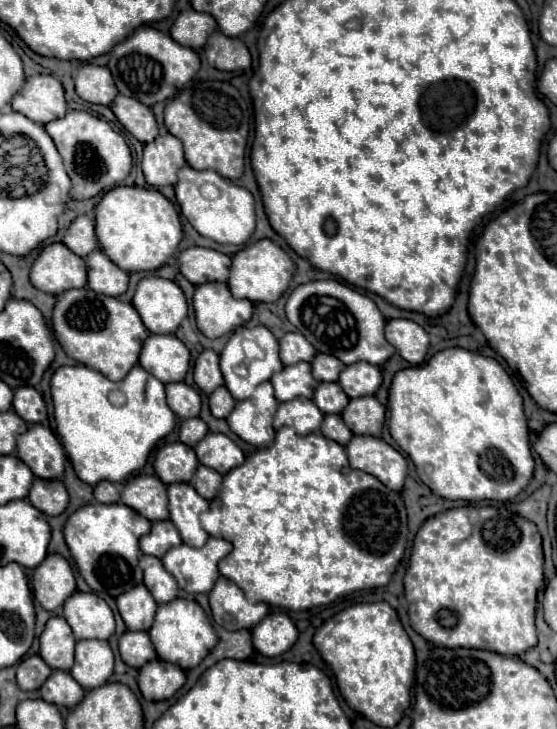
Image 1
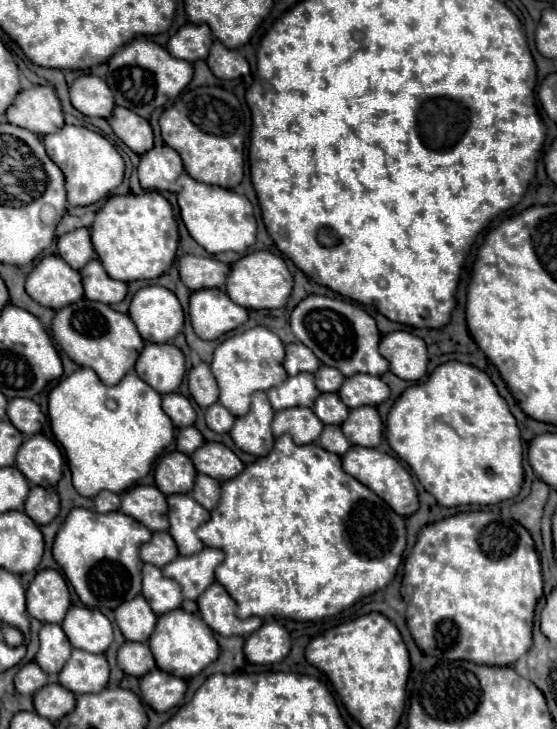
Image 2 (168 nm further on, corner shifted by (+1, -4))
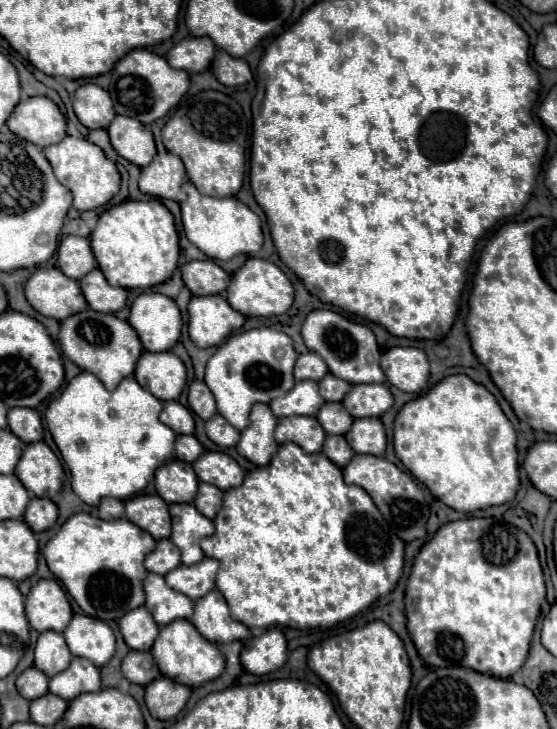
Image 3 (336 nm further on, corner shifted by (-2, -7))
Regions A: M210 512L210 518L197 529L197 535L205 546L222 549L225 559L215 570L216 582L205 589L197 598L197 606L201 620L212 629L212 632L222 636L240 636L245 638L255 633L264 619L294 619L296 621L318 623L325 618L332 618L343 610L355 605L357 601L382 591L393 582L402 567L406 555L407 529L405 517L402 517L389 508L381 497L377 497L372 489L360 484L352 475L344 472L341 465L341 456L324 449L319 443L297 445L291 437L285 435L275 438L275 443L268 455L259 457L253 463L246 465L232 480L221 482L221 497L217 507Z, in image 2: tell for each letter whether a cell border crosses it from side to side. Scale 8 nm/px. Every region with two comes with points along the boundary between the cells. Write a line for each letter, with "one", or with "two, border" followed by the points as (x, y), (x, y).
A: two, border (216, 582), (226, 589), (236, 603), (236, 613), (241, 618), (257, 615), (263, 619)

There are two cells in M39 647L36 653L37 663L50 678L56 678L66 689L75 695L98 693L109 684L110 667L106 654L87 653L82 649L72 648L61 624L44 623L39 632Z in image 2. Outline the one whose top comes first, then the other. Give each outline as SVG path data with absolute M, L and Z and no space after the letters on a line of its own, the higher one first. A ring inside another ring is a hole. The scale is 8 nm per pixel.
M44 623L40 629L39 638L40 648L36 653L35 663L50 678L55 678L71 657L72 645L61 624L57 623Z
M73 648L71 657L55 677L75 695L98 693L109 684L110 667L106 654L87 653Z

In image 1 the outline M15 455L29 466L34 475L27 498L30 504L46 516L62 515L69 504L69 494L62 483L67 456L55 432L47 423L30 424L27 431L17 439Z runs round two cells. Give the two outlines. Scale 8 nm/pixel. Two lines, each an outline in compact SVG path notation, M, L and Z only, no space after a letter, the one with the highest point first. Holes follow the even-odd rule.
M47 423L30 424L17 439L15 455L29 466L34 478L62 480L67 462L66 452Z
M34 478L27 499L46 516L62 515L69 504L69 494L62 480Z

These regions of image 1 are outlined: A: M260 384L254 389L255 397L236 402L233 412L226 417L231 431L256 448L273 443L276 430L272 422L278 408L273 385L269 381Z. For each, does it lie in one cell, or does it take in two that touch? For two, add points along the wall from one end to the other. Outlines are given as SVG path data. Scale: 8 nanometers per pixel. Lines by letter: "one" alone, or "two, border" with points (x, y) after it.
A: one

